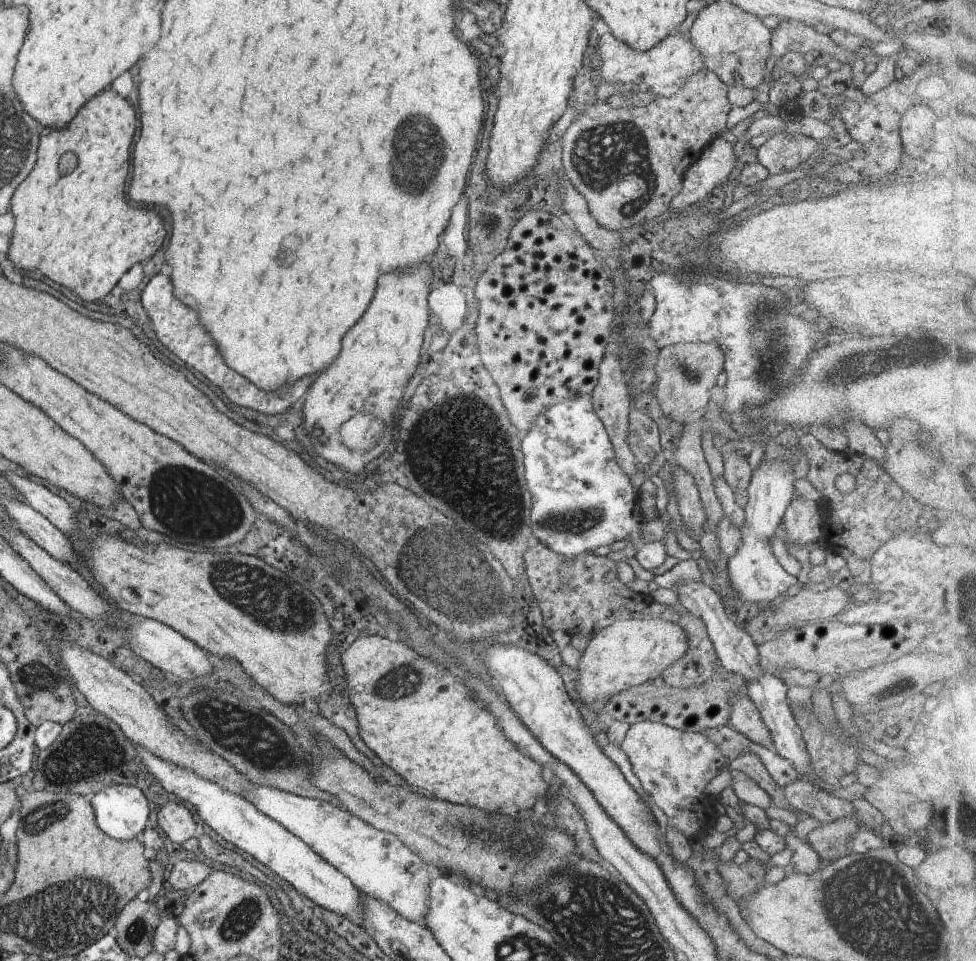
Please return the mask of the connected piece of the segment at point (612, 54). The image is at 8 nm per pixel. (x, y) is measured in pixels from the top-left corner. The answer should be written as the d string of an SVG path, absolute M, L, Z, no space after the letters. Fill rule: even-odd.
M679 29L644 52L635 51L614 38L610 32L599 37L597 49L602 60L602 68L598 71L600 80L635 84L638 90L645 93L654 92L658 97L675 95L694 73L706 68L705 56L701 50L694 46L688 33L682 34Z

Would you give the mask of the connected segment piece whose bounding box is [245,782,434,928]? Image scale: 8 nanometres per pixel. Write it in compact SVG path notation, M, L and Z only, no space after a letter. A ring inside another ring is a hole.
M252 782L251 790L247 791L245 798L350 878L362 894L386 903L388 908L395 910L402 918L428 928L426 918L431 907L429 889L434 870L394 833L374 828L343 806L299 797Z

